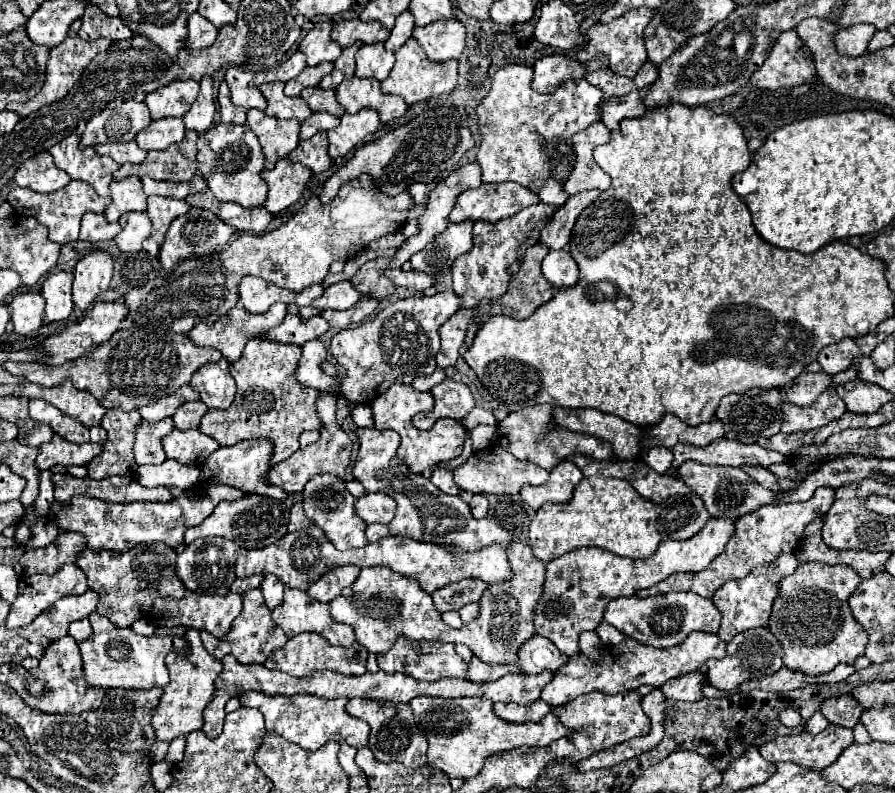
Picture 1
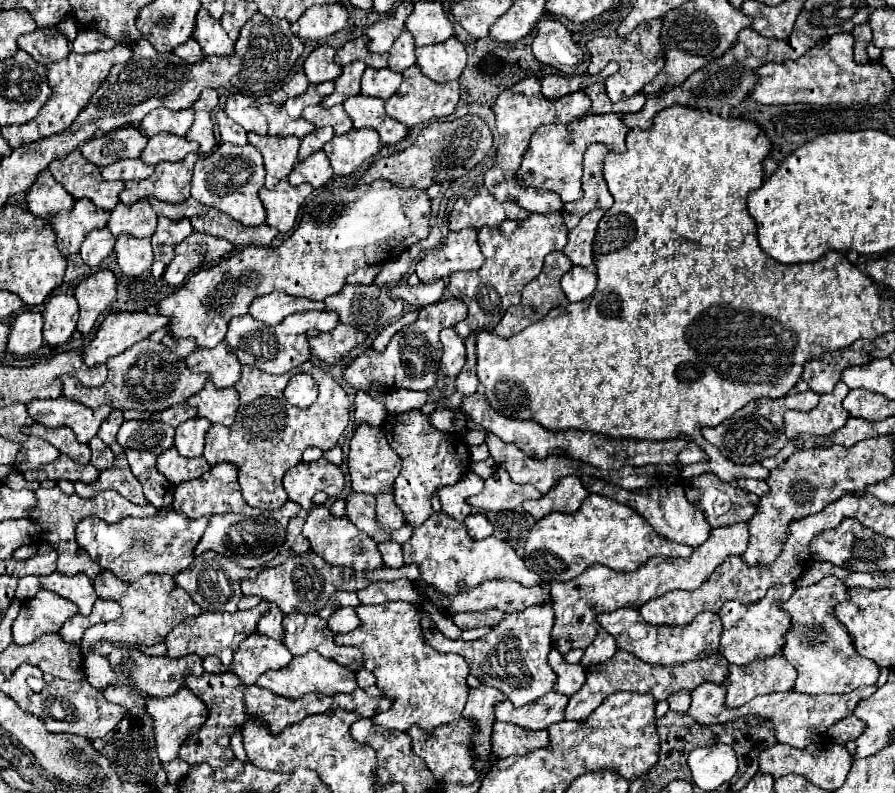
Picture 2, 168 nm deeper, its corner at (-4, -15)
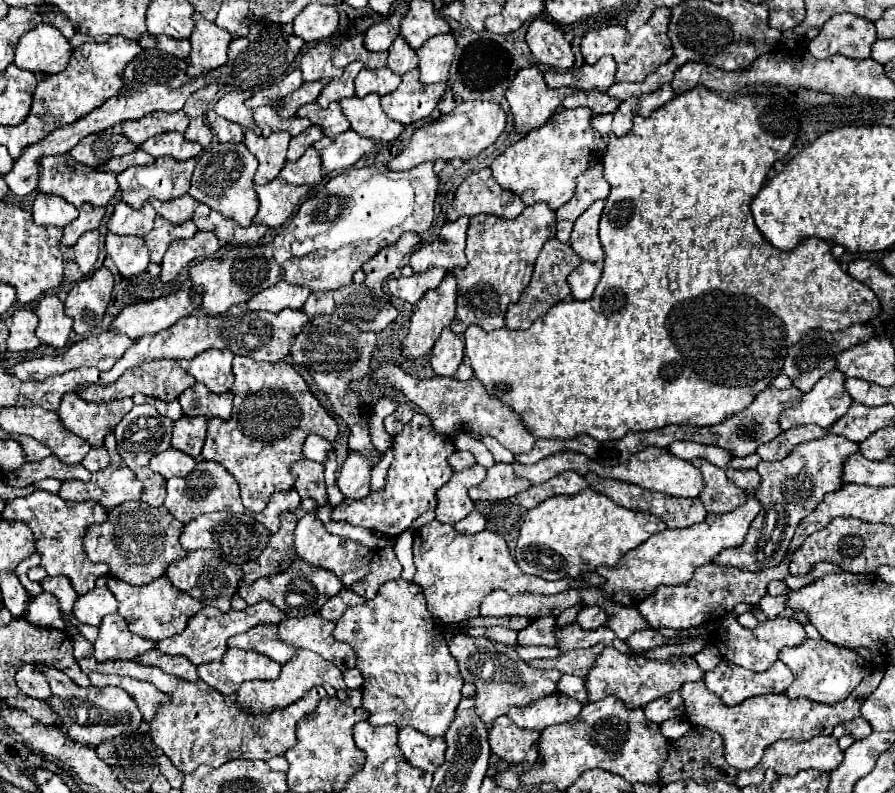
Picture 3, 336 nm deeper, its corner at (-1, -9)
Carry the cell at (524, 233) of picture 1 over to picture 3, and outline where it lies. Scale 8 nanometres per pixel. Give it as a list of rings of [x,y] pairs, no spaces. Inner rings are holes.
[[[530,204],[524,208],[524,212],[514,218],[506,220],[500,216],[492,214],[476,214],[470,218],[468,226],[468,242],[466,242],[466,258],[468,266],[462,270],[452,270],[458,288],[462,294],[458,294],[458,310],[456,310],[456,320],[462,322],[464,326],[478,324],[486,332],[502,328],[504,326],[504,312],[510,302],[516,302],[520,298],[520,292],[528,286],[534,270],[534,262],[544,246],[544,242],[552,240],[556,236],[556,216],[554,210],[544,206],[544,204]]]

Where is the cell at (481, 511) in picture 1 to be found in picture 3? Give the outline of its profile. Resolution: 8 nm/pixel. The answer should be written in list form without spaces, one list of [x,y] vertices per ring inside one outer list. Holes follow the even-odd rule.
[[[472,510],[464,520],[456,522],[454,528],[456,528],[460,534],[478,534],[478,532],[486,530],[486,520],[484,520],[484,516],[482,516],[478,510]]]

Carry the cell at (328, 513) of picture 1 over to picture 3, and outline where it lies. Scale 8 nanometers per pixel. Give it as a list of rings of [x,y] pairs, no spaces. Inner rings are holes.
[[[308,512],[304,518],[298,520],[298,526],[296,526],[296,532],[294,532],[294,546],[296,546],[298,558],[302,558],[302,560],[306,560],[306,562],[310,562],[314,566],[332,570],[336,576],[342,578],[346,588],[352,582],[362,580],[368,574],[370,562],[372,562],[372,556],[374,556],[374,552],[370,548],[362,546],[360,542],[346,540],[342,536],[334,536],[334,534],[326,532],[322,520],[314,512]]]

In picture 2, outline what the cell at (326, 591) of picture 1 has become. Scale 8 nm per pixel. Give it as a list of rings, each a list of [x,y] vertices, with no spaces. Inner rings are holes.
[[[335,592],[335,596],[331,596],[331,600],[327,602],[327,608],[323,608],[323,612],[319,612],[321,618],[329,618],[337,608],[343,608],[343,606],[359,606],[359,598],[355,592]]]

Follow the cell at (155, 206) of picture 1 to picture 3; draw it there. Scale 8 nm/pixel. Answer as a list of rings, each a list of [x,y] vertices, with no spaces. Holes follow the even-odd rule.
[[[156,216],[156,222],[154,222],[152,232],[144,238],[146,240],[146,246],[150,250],[150,260],[156,262],[156,264],[160,264],[164,252],[168,250],[168,246],[174,240],[178,240],[178,238],[192,238],[196,230],[198,228],[196,228],[196,224],[192,220],[182,222],[182,224],[172,224],[166,218]]]

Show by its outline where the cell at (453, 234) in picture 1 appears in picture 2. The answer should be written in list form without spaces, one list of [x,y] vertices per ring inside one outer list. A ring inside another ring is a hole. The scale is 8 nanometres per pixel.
[[[463,228],[459,232],[449,232],[447,240],[417,262],[415,274],[421,282],[447,280],[459,270],[479,270],[483,264],[483,254],[477,246],[477,230]]]

